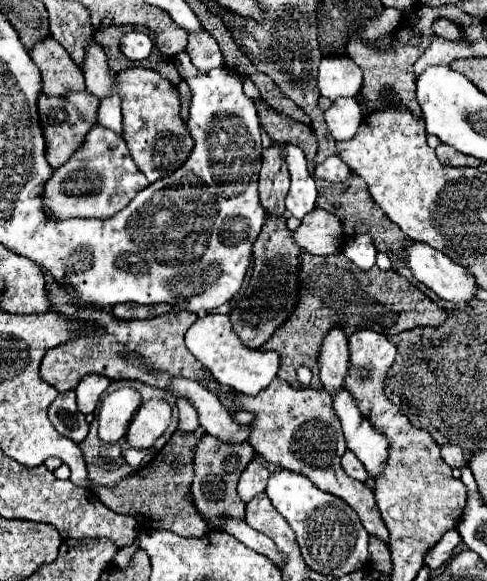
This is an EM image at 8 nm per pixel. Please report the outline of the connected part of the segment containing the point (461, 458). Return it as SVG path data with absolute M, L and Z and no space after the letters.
M448 444L448 446L440 446L442 448L442 458L450 468L464 468L468 466L468 454L464 454L462 448Z

